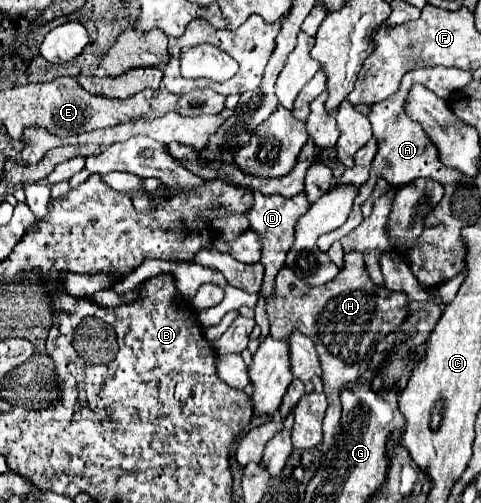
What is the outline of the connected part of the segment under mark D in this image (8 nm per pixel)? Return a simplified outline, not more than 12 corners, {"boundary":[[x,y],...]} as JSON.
{"boundary":[[254,191],[250,231],[262,245],[261,292],[272,295],[294,241],[296,219],[308,211],[292,199]]}

